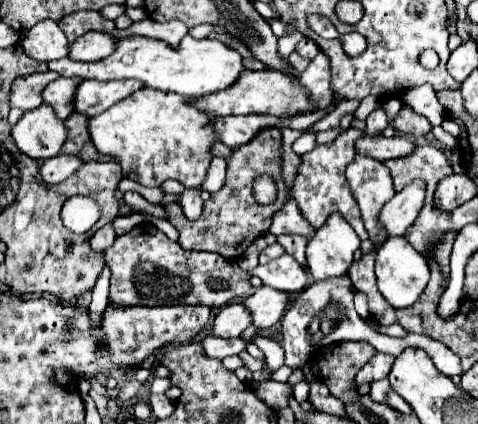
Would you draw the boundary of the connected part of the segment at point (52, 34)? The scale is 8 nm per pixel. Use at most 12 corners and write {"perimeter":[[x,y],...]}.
{"perimeter":[[42,20],[20,36],[38,62],[66,56],[68,40],[54,20]]}

